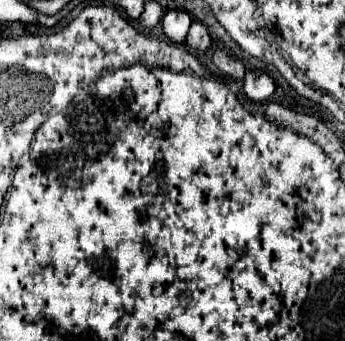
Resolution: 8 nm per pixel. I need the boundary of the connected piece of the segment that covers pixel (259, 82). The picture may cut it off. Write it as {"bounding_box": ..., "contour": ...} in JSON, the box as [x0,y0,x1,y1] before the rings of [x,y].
{"bounding_box":[243,70,275,102],"contour":[[[251,70],[245,74],[243,82],[245,82],[243,90],[251,102],[267,102],[275,92],[275,82],[265,72],[253,72]]]}

